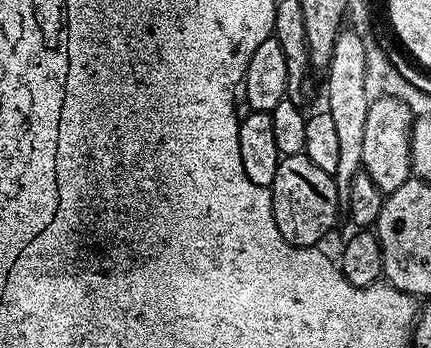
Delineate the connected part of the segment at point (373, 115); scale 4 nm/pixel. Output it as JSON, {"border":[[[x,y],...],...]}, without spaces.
{"border":[[[393,96],[375,97],[370,100],[365,122],[365,143],[361,156],[361,171],[369,177],[373,177],[373,185],[382,193],[401,189],[401,185],[405,185],[405,181],[412,178],[412,126],[413,114],[404,100]]]}

